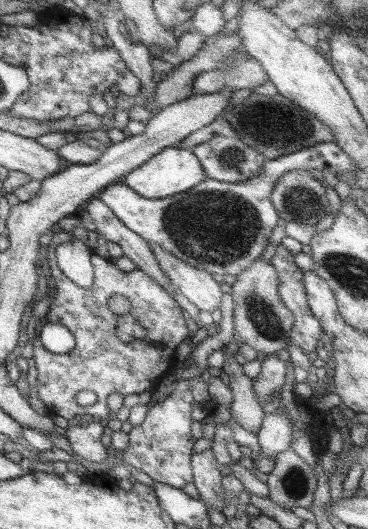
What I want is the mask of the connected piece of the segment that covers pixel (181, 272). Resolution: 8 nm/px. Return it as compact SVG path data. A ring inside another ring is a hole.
M151 245L151 251L159 263L159 269L165 273L165 279L179 291L179 295L195 305L199 313L215 313L219 309L223 291L221 283L211 279L211 273L189 267L171 253L165 253L159 245Z

